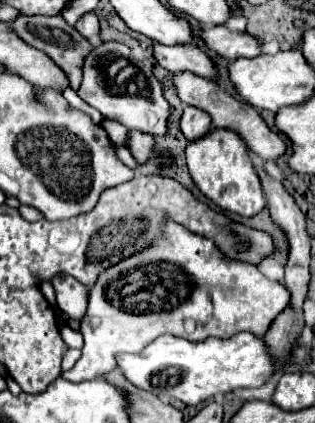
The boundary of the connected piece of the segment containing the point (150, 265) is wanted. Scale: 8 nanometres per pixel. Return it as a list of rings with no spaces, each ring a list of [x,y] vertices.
[[[169,220],[165,224],[163,236],[153,246],[119,262],[117,266],[111,266],[99,276],[99,280],[89,292],[87,314],[81,320],[81,334],[85,340],[85,346],[81,350],[83,354],[77,364],[61,376],[69,382],[101,378],[103,374],[117,368],[117,354],[137,354],[161,334],[173,334],[191,342],[201,342],[209,336],[229,338],[237,332],[253,332],[257,336],[263,336],[269,324],[287,304],[289,292],[283,284],[271,282],[253,264],[243,264],[225,258],[209,238],[197,236]]]

